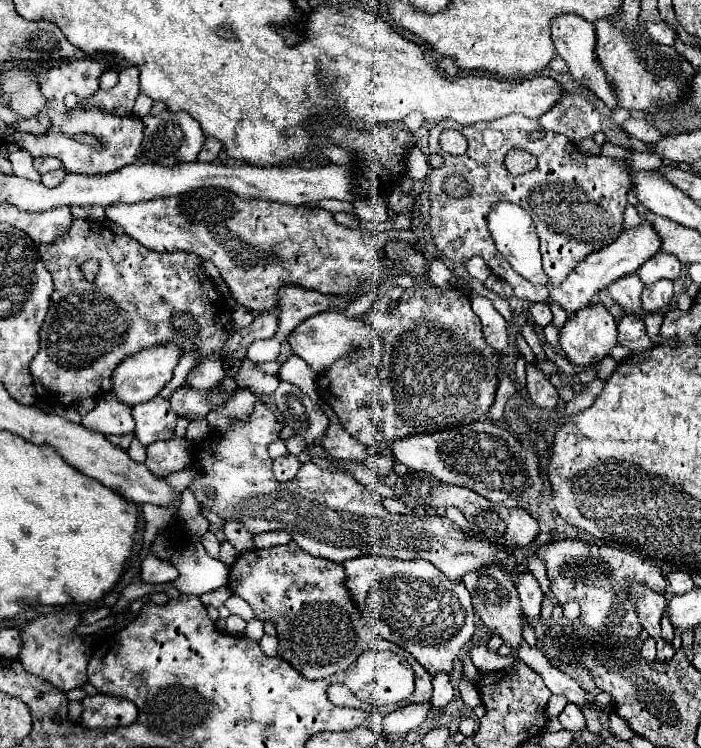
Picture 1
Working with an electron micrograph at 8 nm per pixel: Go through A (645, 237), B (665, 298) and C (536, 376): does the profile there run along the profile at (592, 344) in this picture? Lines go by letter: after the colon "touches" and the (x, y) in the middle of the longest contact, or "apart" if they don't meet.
A: touches (578, 309)
B: apart
C: apart

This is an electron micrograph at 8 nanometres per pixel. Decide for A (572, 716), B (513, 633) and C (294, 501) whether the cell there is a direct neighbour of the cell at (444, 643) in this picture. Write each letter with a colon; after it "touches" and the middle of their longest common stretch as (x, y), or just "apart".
A: apart
B: touches (469, 594)
C: touches (405, 559)

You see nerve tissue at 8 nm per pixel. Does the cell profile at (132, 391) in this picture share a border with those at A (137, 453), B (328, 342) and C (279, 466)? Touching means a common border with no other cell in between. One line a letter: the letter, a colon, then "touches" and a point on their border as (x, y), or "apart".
A: apart
B: apart
C: apart

